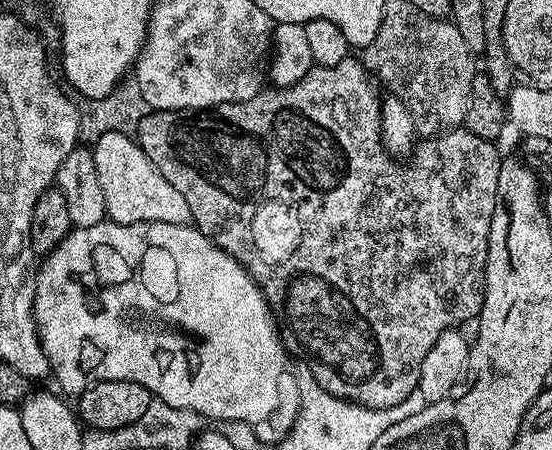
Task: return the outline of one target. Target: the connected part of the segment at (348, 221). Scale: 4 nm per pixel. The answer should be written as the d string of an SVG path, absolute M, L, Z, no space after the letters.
M355 58L338 62L338 66L334 66L333 68L318 68L314 66L306 74L306 78L302 78L294 86L290 86L289 88L268 86L261 90L254 98L243 100L242 102L220 104L217 108L207 110L189 110L186 112L149 111L148 115L138 122L134 139L136 143L139 144L140 149L146 154L146 158L150 158L150 162L154 162L154 166L162 174L162 178L166 178L166 182L170 182L170 186L174 186L174 190L178 190L178 194L182 194L182 198L186 198L186 206L190 206L190 214L192 215L191 223L195 228L200 231L206 239L215 242L226 254L233 256L233 258L254 278L254 282L259 286L262 290L262 294L266 298L268 307L272 310L272 315L276 317L279 327L283 329L280 333L280 341L284 343L284 351L288 353L289 357L296 359L297 356L302 363L309 364L309 366L312 367L309 368L311 376L330 394L340 396L343 400L351 400L357 404L365 404L368 408L389 408L395 404L400 404L411 392L415 392L419 389L422 362L426 358L426 354L430 354L430 346L434 346L434 342L438 342L440 335L449 330L459 329L461 326L464 326L460 324L466 323L467 320L475 321L480 315L482 302L484 301L484 271L486 270L486 254L488 253L490 224L494 218L494 206L498 203L498 174L500 173L502 156L496 153L497 145L493 143L493 141L478 138L478 134L470 134L467 128L461 126L459 128L453 128L450 132L445 132L442 136L421 139L419 143L415 145L414 151L410 156L410 159L412 159L412 168L399 168L399 166L392 161L395 159L390 155L388 149L384 147L382 129L380 127L382 100L381 97L376 97L377 85L374 83L370 72L369 76L370 77L368 77L367 70L364 69Z

